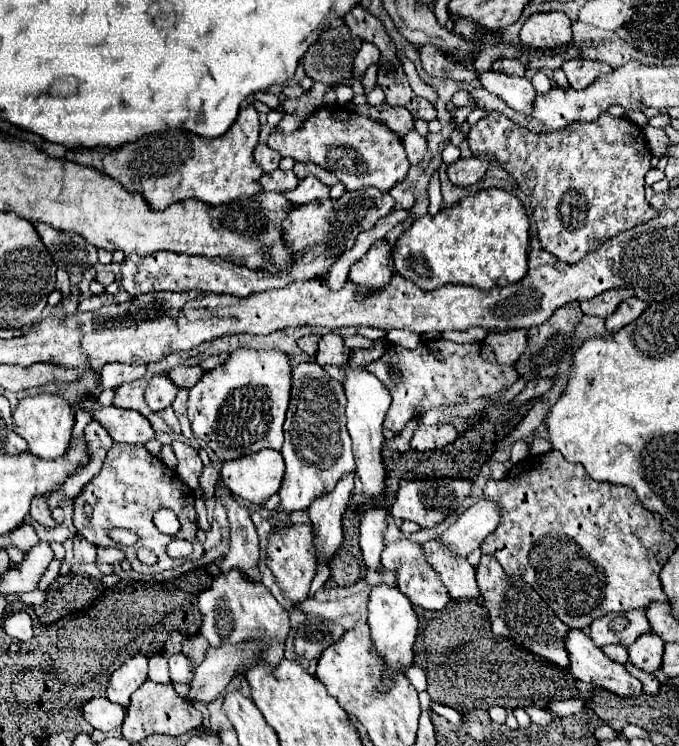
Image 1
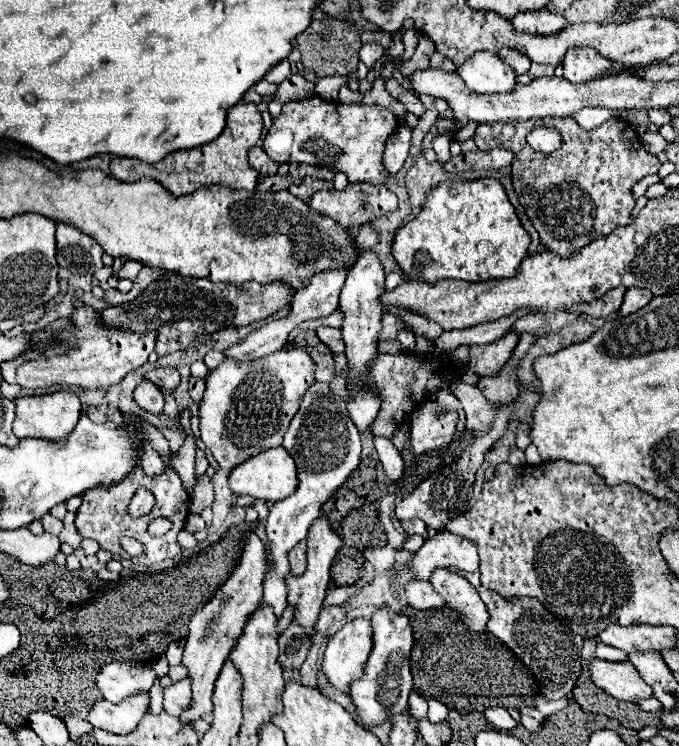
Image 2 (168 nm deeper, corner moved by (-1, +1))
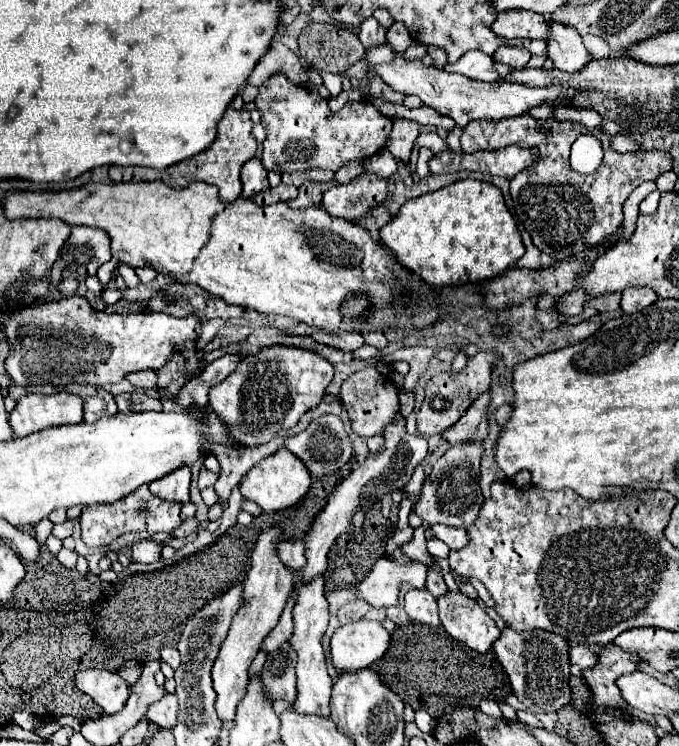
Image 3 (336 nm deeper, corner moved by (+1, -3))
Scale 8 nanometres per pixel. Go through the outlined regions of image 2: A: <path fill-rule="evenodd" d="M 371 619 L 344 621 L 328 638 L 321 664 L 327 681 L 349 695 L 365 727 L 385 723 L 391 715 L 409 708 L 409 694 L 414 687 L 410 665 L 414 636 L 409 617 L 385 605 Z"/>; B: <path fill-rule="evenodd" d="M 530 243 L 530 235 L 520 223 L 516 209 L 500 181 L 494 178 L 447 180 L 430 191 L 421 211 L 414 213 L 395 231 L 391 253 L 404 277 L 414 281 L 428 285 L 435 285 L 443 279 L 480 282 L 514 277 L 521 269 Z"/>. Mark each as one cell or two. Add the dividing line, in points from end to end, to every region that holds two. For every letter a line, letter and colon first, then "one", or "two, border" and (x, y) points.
A: two, border (370, 621), (372, 646), (365, 661), (362, 676), (350, 686), (349, 694)
B: one

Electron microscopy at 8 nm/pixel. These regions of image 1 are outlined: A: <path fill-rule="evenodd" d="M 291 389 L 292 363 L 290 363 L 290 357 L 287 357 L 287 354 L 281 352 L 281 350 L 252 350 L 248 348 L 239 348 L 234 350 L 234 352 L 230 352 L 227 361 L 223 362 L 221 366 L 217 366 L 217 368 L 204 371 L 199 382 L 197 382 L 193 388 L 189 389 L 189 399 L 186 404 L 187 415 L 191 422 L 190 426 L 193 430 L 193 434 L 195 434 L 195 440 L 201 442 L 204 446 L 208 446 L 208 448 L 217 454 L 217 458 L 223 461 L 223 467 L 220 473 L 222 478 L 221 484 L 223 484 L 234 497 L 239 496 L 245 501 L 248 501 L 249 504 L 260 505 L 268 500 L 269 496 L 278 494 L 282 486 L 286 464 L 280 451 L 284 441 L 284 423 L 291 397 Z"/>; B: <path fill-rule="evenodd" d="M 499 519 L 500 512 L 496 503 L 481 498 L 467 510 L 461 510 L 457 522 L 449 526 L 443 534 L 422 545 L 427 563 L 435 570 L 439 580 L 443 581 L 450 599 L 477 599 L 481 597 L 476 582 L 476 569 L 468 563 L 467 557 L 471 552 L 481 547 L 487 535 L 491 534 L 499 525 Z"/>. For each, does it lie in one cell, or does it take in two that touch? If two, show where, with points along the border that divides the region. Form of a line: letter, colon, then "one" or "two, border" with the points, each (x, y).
A: two, border (279, 451), (272, 448), (264, 448), (238, 458), (228, 459), (223, 463)
B: two, border (435, 540), (452, 555), (466, 559)

